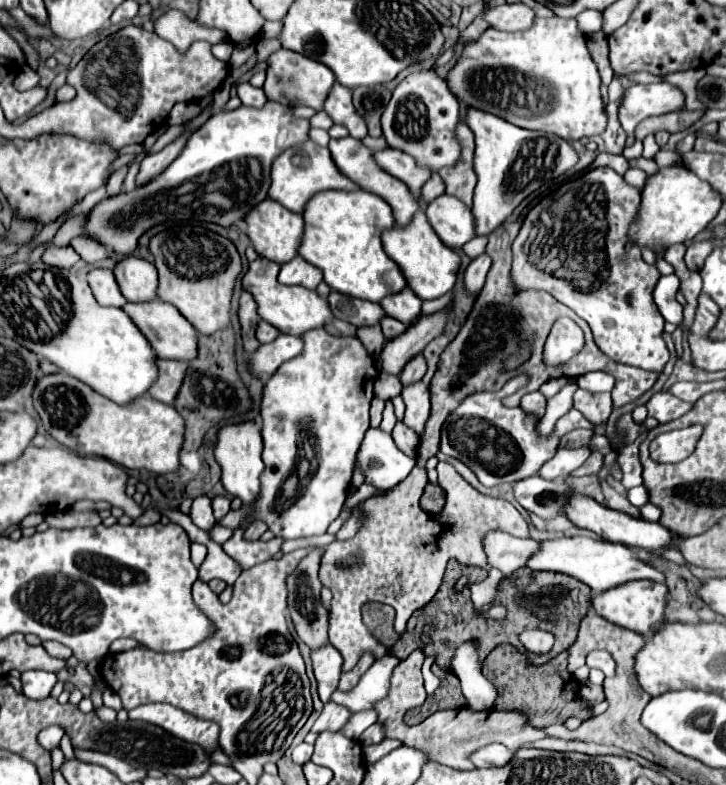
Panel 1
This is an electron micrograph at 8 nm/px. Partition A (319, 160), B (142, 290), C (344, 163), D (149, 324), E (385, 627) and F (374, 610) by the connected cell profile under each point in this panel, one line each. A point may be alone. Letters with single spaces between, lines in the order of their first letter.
A
B
C
D
E F

